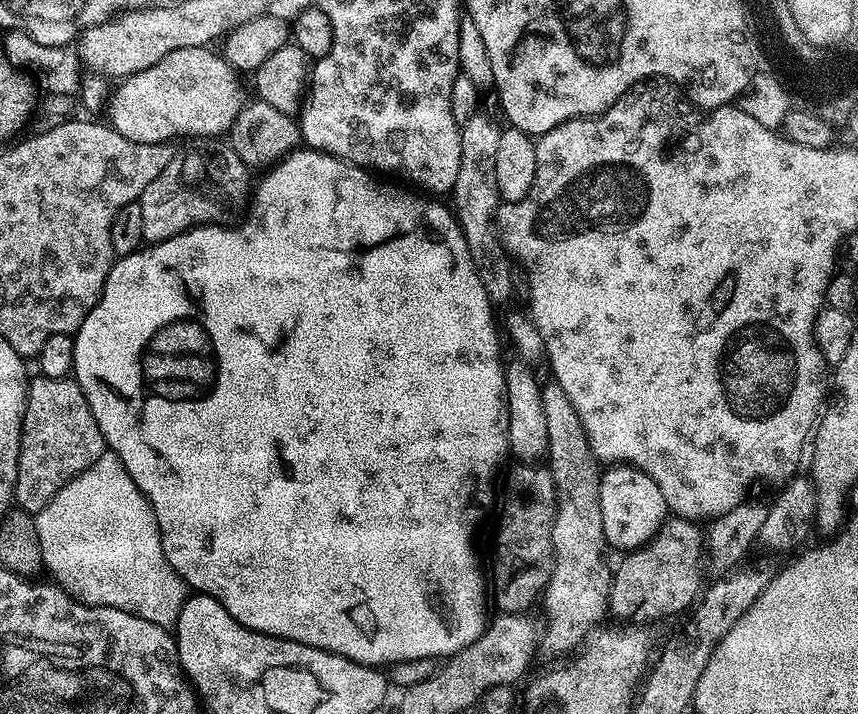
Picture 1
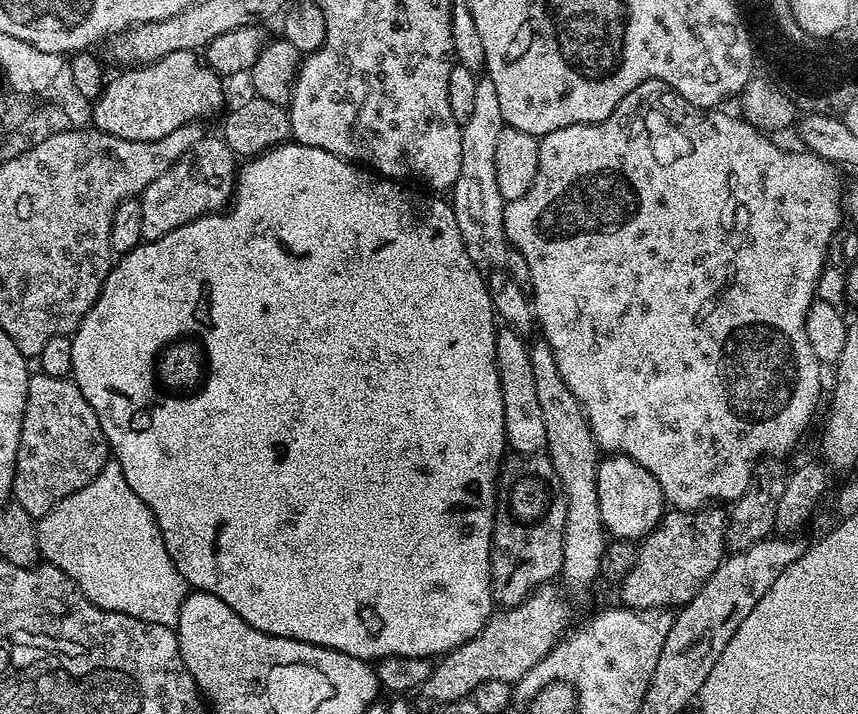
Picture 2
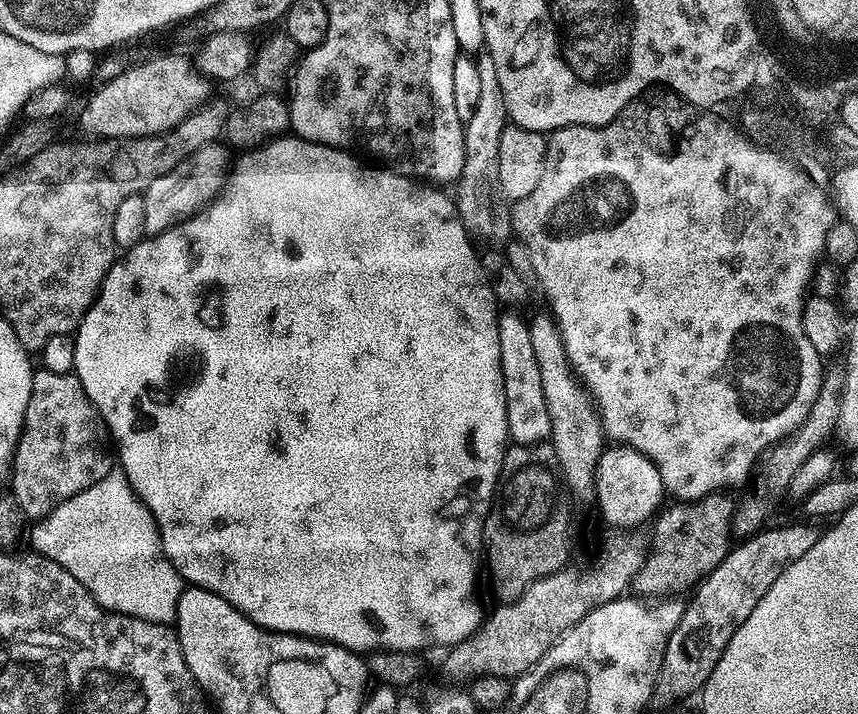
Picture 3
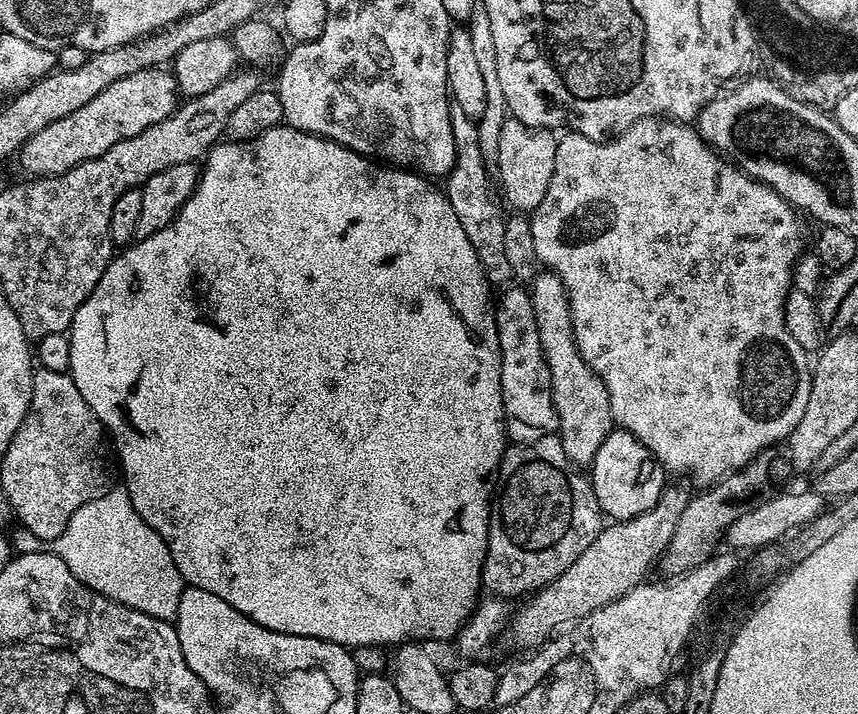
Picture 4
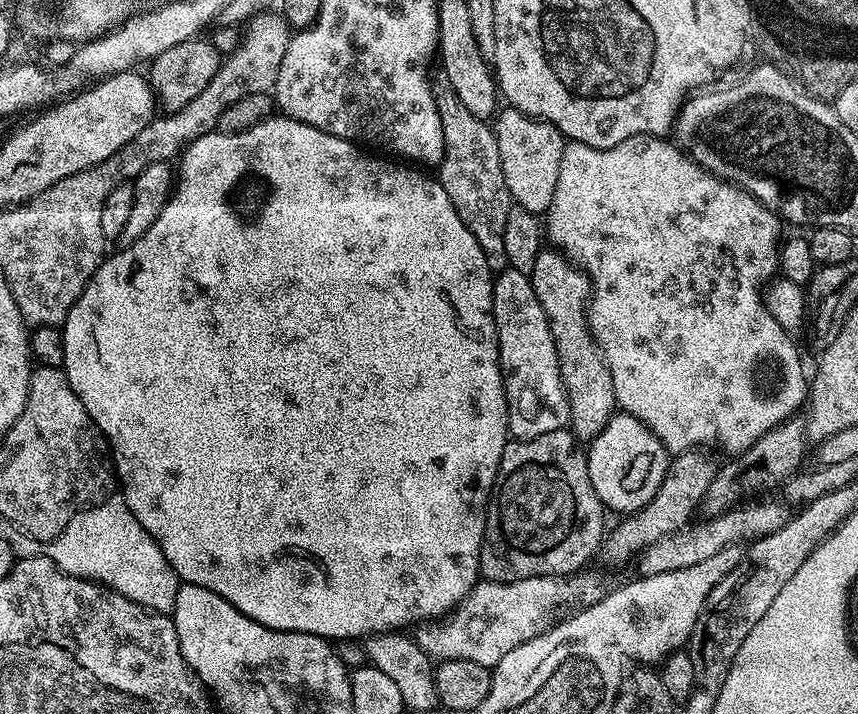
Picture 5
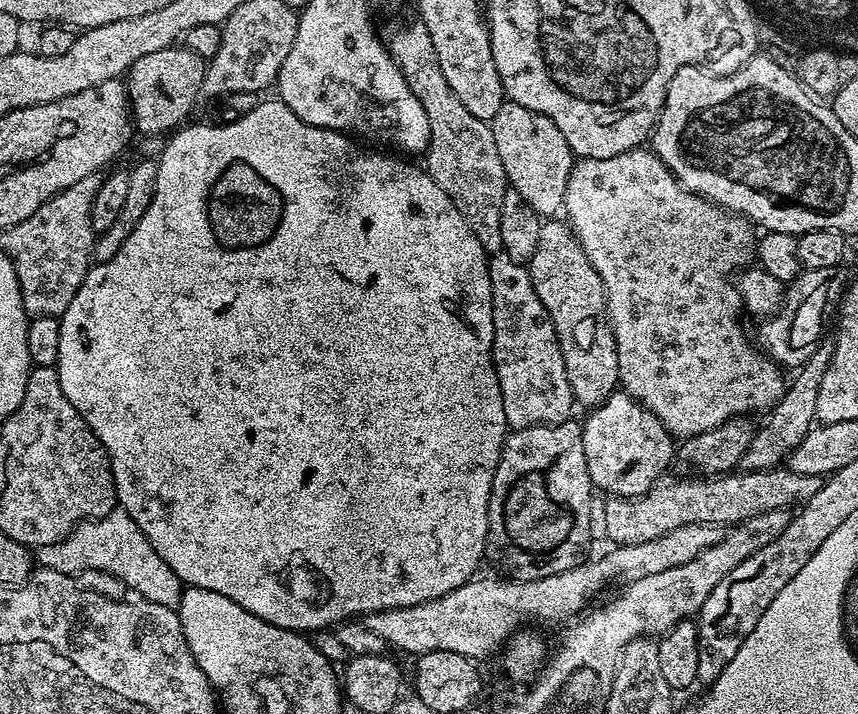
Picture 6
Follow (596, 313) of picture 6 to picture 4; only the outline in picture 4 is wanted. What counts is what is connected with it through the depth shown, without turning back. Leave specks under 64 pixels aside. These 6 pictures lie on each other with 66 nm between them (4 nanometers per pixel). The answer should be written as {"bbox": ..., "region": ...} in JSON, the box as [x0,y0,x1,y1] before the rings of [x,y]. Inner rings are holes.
{"bbox":[530,270,614,465],"region":[[[547,270],[537,271],[530,281],[530,295],[534,306],[534,322],[538,322],[538,338],[542,342],[542,354],[550,370],[552,397],[558,414],[558,435],[562,450],[566,450],[569,465],[591,465],[598,446],[614,431],[610,410],[610,394],[598,378],[598,374],[584,361],[576,345],[568,295],[560,279]]]}

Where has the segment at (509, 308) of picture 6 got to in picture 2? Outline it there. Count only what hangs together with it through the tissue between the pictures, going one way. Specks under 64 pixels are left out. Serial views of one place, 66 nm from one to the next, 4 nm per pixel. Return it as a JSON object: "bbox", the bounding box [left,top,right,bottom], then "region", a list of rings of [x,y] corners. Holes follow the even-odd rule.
{"bbox":[496,327,547,454],"region":[[[501,327],[496,334],[496,365],[500,367],[502,386],[502,410],[504,411],[504,439],[507,447],[516,454],[540,454],[547,449],[546,421],[542,418],[542,406],[538,402],[538,390],[534,386],[534,366],[530,344],[513,328]]]}

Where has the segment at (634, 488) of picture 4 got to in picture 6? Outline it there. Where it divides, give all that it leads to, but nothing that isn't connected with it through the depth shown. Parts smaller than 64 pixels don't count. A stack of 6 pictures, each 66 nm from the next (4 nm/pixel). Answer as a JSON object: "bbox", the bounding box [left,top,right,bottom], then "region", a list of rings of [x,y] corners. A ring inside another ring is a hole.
{"bbox":[582,390,674,496],"region":[[[623,390],[612,393],[606,402],[591,409],[583,417],[582,446],[586,454],[586,470],[590,470],[590,478],[597,489],[600,488],[608,496],[644,496],[656,484],[661,476],[669,471],[668,463],[674,460],[674,437],[662,426],[662,422],[644,405],[629,396]]]}

